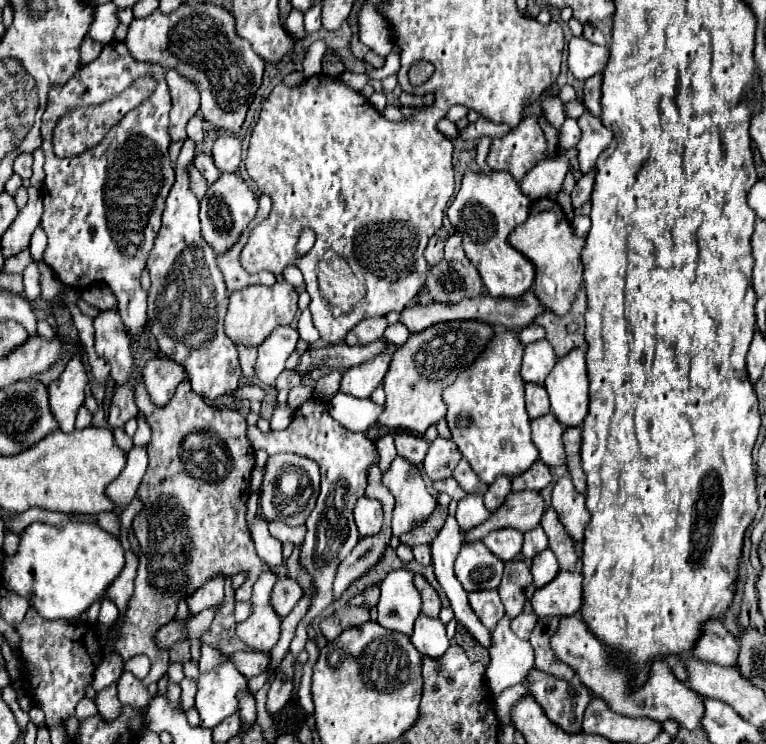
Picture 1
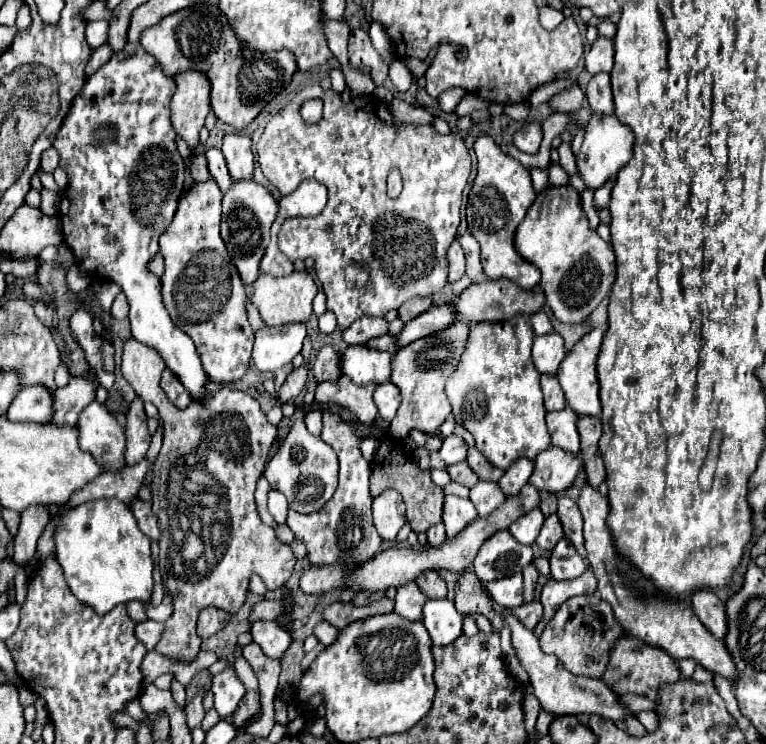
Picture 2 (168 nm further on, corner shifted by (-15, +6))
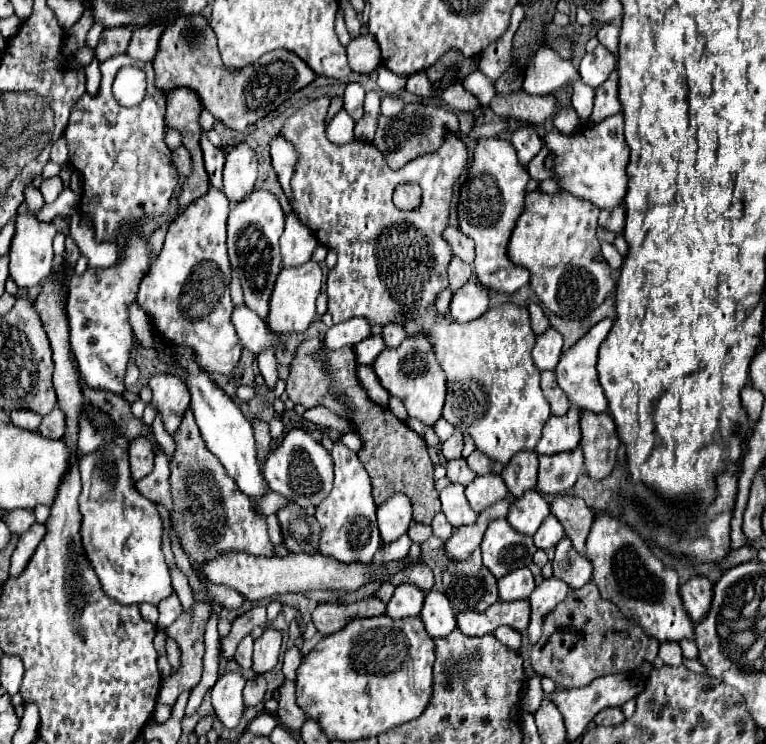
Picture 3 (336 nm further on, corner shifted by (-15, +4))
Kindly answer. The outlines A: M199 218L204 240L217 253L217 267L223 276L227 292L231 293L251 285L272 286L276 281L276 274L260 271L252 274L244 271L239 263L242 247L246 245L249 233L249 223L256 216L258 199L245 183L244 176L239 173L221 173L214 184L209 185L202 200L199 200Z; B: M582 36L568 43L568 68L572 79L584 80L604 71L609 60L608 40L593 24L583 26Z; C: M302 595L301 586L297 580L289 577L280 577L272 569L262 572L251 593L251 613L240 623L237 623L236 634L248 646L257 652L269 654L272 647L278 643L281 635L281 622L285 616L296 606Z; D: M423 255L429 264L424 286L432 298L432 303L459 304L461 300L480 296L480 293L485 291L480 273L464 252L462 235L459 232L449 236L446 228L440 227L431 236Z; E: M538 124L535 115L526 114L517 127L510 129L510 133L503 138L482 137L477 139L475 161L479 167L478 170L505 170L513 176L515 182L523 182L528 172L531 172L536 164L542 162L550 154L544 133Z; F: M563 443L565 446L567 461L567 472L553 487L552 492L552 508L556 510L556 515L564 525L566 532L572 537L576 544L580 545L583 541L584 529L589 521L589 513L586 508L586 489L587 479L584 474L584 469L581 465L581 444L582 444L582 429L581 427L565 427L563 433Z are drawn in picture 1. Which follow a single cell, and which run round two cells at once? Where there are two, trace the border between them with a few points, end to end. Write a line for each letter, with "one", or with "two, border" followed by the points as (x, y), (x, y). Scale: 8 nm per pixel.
A: two, border (248, 228), (245, 228), (239, 234), (238, 238), (229, 248), (217, 255)
B: two, border (582, 35), (595, 43), (607, 45)
C: two, border (280, 577), (272, 586), (270, 603), (274, 611), (282, 618)
D: two, border (449, 236), (443, 247), (443, 258), (429, 266)
E: two, border (491, 139), (484, 160), (488, 169)
F: two, border (567, 471), (574, 487), (585, 494)

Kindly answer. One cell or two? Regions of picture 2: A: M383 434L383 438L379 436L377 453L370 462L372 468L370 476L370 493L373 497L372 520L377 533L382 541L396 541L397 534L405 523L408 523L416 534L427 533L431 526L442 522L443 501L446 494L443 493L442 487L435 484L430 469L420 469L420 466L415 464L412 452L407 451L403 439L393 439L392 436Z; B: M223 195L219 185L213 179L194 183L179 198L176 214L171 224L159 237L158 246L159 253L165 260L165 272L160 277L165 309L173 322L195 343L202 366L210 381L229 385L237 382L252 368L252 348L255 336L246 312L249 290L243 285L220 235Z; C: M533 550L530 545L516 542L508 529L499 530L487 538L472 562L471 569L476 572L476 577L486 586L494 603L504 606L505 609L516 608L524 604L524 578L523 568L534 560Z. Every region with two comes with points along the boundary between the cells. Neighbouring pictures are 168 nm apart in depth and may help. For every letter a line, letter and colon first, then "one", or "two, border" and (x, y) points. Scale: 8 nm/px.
A: two, border (373, 497), (384, 489), (394, 489), (402, 497), (405, 504), (406, 522)
B: one
C: two, border (521, 572), (518, 571), (509, 576), (484, 583)

